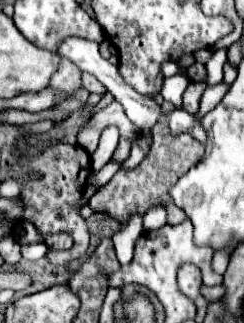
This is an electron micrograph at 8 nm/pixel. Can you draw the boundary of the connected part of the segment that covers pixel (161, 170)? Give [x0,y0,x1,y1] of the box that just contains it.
[89,125,205,225]

